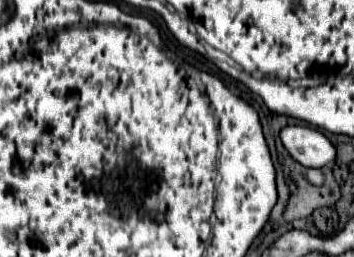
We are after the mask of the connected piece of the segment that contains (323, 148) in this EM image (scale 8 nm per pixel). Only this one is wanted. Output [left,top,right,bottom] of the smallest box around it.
[279,124,335,168]

